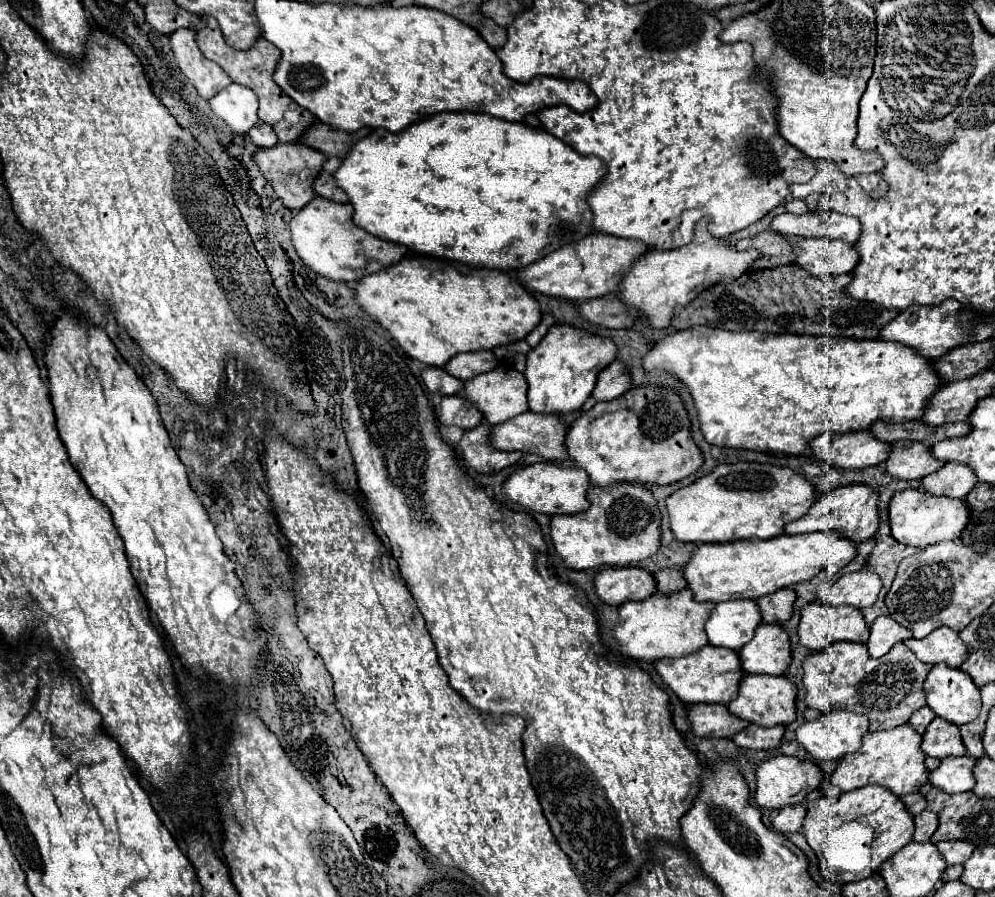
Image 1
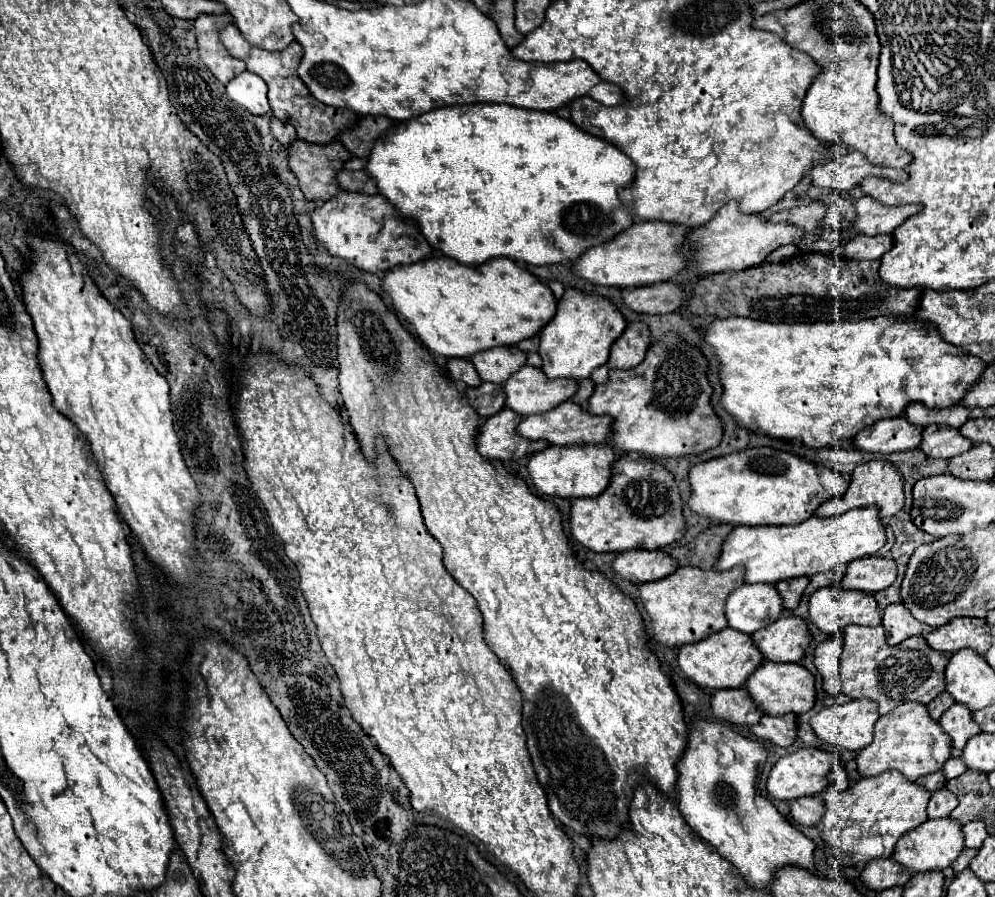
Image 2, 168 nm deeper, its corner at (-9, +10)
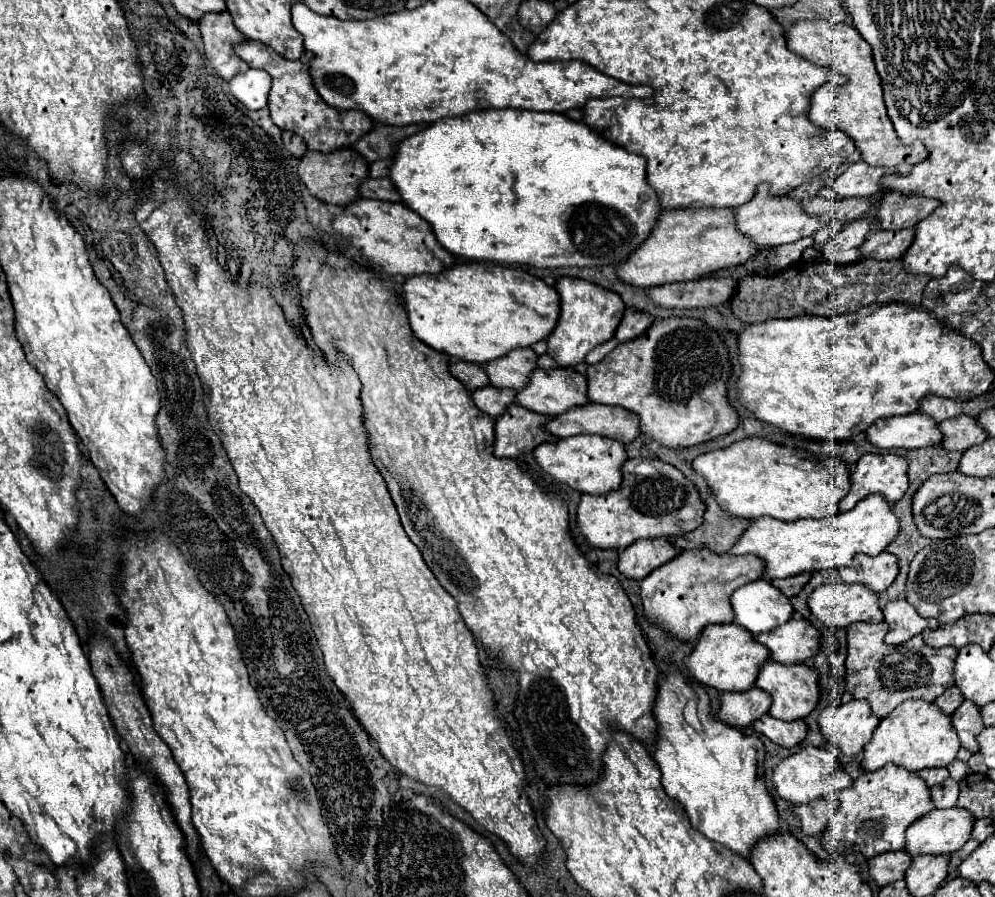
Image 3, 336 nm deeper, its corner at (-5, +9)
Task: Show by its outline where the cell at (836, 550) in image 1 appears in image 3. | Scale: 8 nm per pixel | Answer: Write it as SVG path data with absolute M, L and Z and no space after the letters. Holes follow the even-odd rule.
M870 494L852 510L838 512L830 518L800 518L792 522L756 518L742 534L740 542L730 550L730 554L760 556L766 562L764 578L788 578L800 572L818 572L848 566L858 552L878 556L898 536L898 530L900 522L896 514L892 514L892 506L886 502L886 498L882 494Z

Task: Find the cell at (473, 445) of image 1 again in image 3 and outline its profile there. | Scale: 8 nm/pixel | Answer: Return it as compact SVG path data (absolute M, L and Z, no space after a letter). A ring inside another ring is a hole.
M510 404L506 414L500 416L496 422L494 454L498 458L520 456L526 450L528 436L530 436L530 450L534 450L542 442L550 442L554 436L546 430L548 420L552 418L526 410L520 404Z

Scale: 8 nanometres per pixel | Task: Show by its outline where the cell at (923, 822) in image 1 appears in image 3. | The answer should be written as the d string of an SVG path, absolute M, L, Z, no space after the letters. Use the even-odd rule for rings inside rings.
M946 778L946 782L940 782L930 790L932 790L932 800L936 808L952 808L958 800L958 782L952 778Z

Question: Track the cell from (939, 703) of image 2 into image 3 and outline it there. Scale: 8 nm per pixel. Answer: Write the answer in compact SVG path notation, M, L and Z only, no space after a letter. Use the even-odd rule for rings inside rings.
M952 686L950 690L946 690L942 696L938 696L936 700L934 700L934 704L944 712L944 714L954 714L954 710L960 706L964 702L964 698L962 698L962 692L956 688L956 686Z

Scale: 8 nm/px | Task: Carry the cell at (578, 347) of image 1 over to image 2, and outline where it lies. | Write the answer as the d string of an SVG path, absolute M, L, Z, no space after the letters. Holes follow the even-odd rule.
M566 289L554 319L540 331L538 355L542 357L542 371L550 379L588 379L594 369L608 361L610 347L624 329L626 321L622 313L608 299Z

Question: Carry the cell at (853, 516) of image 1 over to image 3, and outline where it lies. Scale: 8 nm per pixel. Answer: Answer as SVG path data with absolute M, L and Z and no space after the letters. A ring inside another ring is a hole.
M864 454L856 470L850 476L852 490L840 502L840 510L846 512L856 506L868 494L880 492L884 498L894 504L898 502L908 488L906 458L898 454Z

